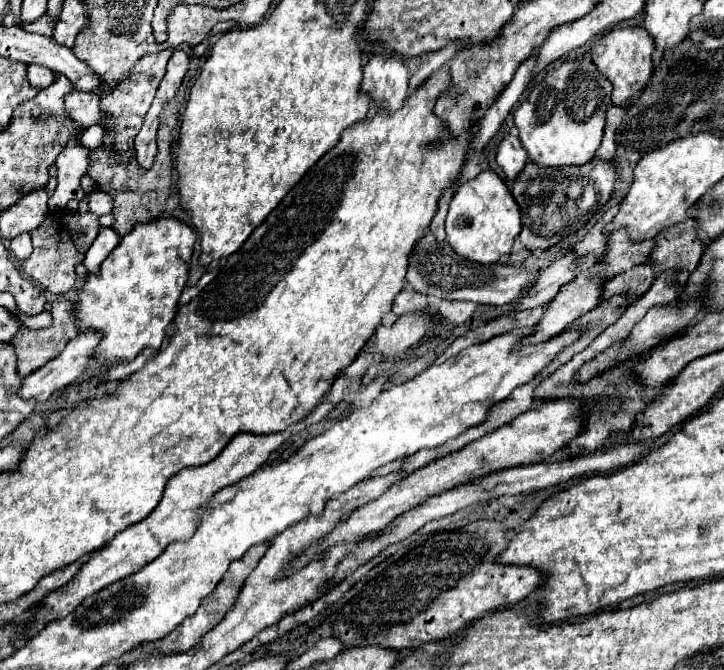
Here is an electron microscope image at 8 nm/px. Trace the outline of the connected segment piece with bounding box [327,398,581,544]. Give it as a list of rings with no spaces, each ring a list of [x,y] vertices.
[[[563,398],[555,402],[539,402],[531,410],[519,414],[509,424],[467,444],[459,452],[449,454],[447,458],[439,458],[405,476],[403,482],[399,482],[399,486],[391,486],[391,490],[383,494],[383,498],[377,498],[375,502],[369,502],[367,506],[361,506],[359,510],[353,511],[347,520],[343,520],[343,526],[339,526],[339,530],[335,530],[331,538],[327,538],[327,542],[355,543],[363,536],[385,528],[398,516],[424,503],[435,494],[447,492],[461,484],[469,484],[473,478],[481,478],[497,470],[547,460],[559,448],[567,446],[567,442],[575,438],[575,434],[579,434],[581,430],[579,412],[581,410],[579,406],[575,406],[575,402],[567,402]]]

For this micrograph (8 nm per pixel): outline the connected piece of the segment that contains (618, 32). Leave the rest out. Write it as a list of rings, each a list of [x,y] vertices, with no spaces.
[[[639,26],[637,28],[613,28],[611,32],[607,32],[601,40],[593,44],[591,48],[593,64],[597,66],[599,74],[613,84],[611,100],[615,106],[623,106],[625,102],[633,100],[647,88],[653,76],[653,62],[651,62],[653,50],[655,46],[651,46],[651,38],[647,38],[647,34],[639,30]]]

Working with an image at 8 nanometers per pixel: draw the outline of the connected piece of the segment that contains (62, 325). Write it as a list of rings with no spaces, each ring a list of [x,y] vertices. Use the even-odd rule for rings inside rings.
[[[57,298],[51,306],[50,313],[53,316],[53,324],[49,330],[32,330],[21,322],[21,332],[13,338],[15,352],[17,352],[17,370],[21,376],[29,376],[37,368],[41,368],[43,364],[53,360],[63,350],[63,346],[79,334],[77,318],[75,318],[75,304],[67,298]]]

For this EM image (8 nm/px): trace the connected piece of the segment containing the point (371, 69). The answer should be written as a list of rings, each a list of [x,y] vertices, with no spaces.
[[[371,56],[363,68],[361,90],[373,100],[377,98],[377,102],[389,102],[389,110],[397,110],[409,94],[407,62],[397,56]]]

